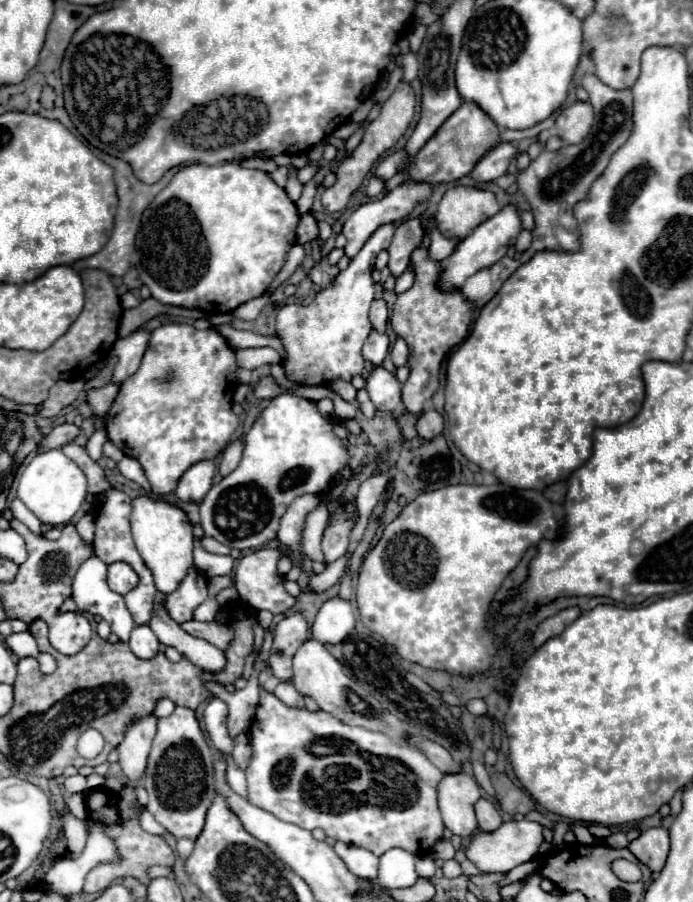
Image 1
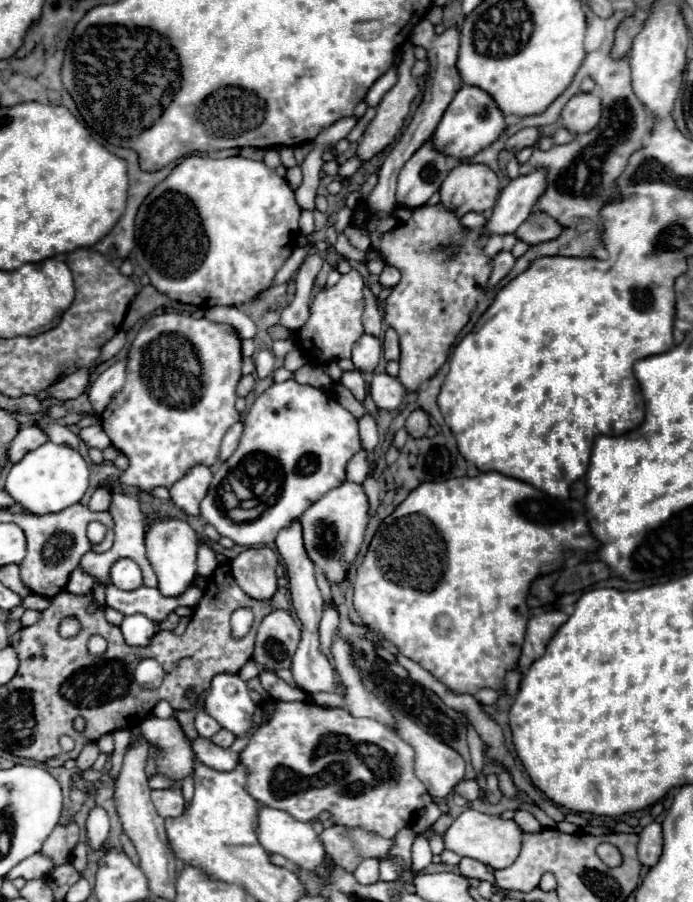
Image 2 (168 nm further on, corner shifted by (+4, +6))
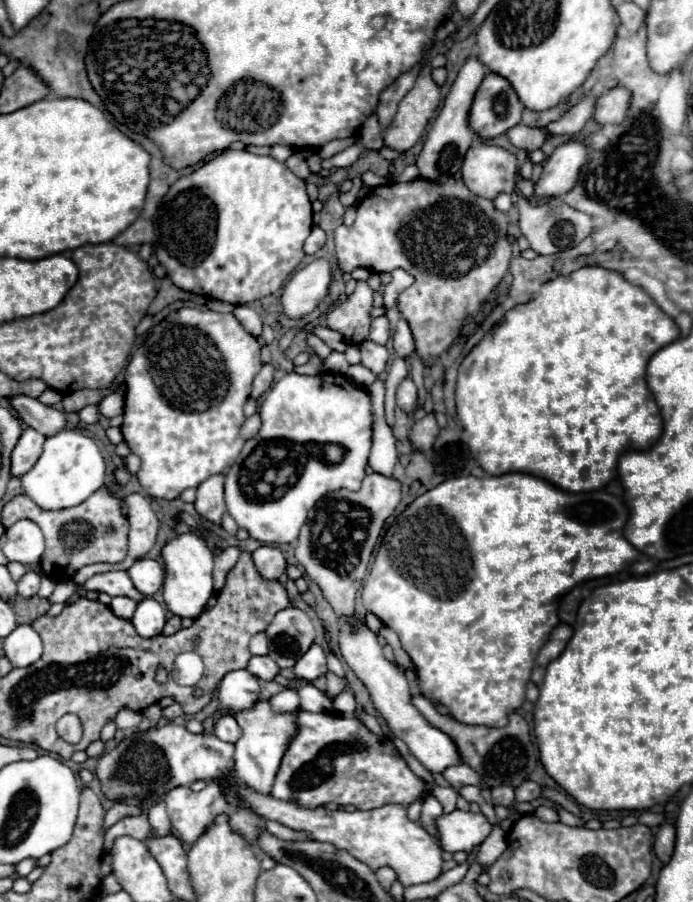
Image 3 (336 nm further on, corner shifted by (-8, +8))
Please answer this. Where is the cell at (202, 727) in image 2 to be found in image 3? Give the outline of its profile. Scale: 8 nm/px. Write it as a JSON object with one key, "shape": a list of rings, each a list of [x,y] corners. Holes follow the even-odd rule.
{"shape":[[[232,716],[220,718],[214,726],[214,734],[224,742],[236,742],[240,738],[240,728]]]}

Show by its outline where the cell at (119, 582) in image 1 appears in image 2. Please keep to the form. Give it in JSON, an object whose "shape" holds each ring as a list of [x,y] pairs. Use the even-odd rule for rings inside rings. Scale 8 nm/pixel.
{"shape":[[[122,558],[112,566],[110,582],[120,590],[136,590],[142,586],[142,570],[134,560]]]}

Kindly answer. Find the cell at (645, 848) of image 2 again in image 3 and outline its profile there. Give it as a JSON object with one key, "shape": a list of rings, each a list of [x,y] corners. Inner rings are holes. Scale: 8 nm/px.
{"shape":[[[662,824],[658,828],[656,840],[654,840],[654,854],[658,856],[660,862],[668,862],[672,852],[674,852],[674,840],[676,840],[676,832],[672,824]]]}

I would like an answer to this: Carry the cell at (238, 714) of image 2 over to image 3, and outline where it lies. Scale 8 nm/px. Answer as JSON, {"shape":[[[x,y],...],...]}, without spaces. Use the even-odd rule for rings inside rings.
{"shape":[[[232,670],[218,686],[218,710],[214,720],[250,710],[256,706],[256,702],[260,702],[258,678],[248,674],[248,670]]]}

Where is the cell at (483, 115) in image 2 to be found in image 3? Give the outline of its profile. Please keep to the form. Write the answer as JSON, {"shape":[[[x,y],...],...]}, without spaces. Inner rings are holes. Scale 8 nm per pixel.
{"shape":[[[486,74],[476,90],[468,124],[480,138],[496,138],[520,124],[522,102],[510,82],[498,74]]]}

